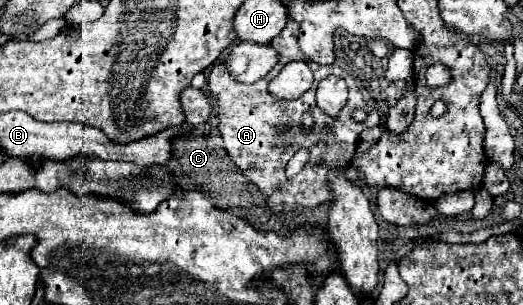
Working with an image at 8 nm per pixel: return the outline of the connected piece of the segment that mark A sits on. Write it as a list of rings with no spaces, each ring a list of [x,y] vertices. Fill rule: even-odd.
[[[289,18],[287,26],[283,28],[283,32],[273,40],[273,46],[279,48],[279,62],[277,66],[259,82],[255,84],[241,84],[226,72],[226,65],[224,62],[218,62],[213,66],[209,80],[207,80],[207,90],[213,98],[213,102],[219,108],[219,128],[221,128],[221,138],[225,142],[225,148],[231,156],[231,160],[239,166],[239,170],[243,170],[249,180],[265,194],[265,202],[271,208],[273,214],[283,214],[283,212],[291,212],[297,206],[299,208],[315,208],[321,204],[331,204],[331,188],[329,188],[329,180],[327,180],[327,168],[347,168],[351,164],[351,158],[355,154],[357,148],[357,138],[363,130],[379,126],[381,124],[381,116],[377,110],[369,108],[367,102],[363,100],[357,82],[337,64],[331,66],[319,66],[309,62],[309,68],[313,70],[315,82],[313,86],[301,96],[301,100],[293,100],[293,102],[281,102],[269,96],[267,92],[267,84],[281,72],[281,68],[293,60],[305,60],[303,52],[297,46],[297,22],[293,18]],[[327,76],[339,76],[347,82],[349,86],[349,108],[343,108],[339,120],[325,116],[317,106],[315,106],[315,90],[317,84],[327,78]],[[353,110],[365,110],[367,118],[365,122],[355,122],[353,128],[353,118],[351,112]],[[305,112],[311,112],[315,116],[315,128],[311,134],[303,134],[303,130],[299,128],[299,120]],[[323,128],[329,128],[329,134],[321,134]],[[307,148],[313,156],[309,156],[309,162],[305,164],[305,168],[293,176],[287,178],[285,176],[285,166],[291,160],[291,156],[301,150]],[[319,148],[319,156],[317,154]]]

